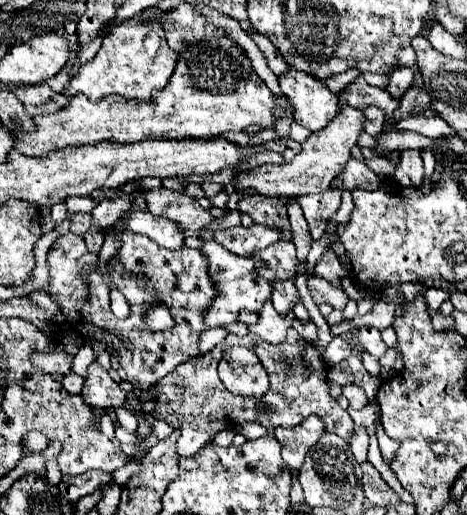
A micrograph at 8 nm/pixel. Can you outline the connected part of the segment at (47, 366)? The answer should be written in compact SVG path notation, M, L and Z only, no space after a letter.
M62 351L32 353L32 363L46 373L64 373L64 375L68 375L72 371L72 361Z

